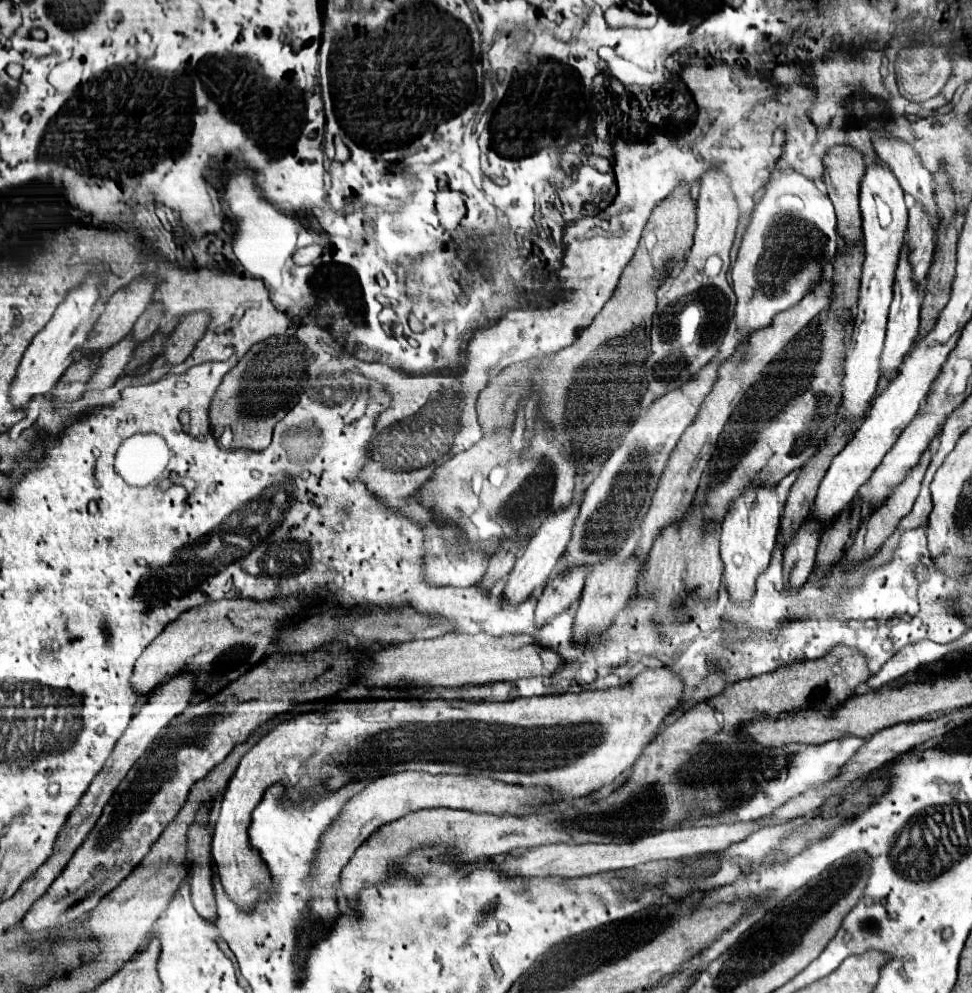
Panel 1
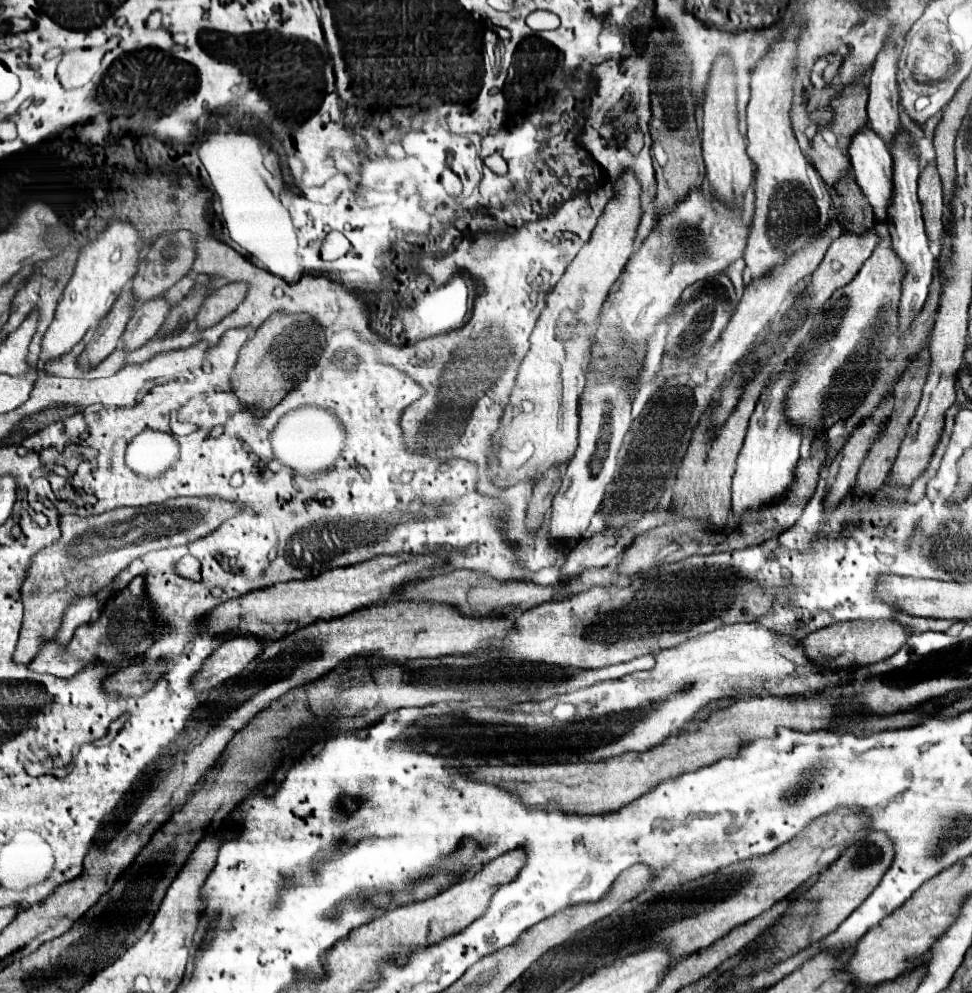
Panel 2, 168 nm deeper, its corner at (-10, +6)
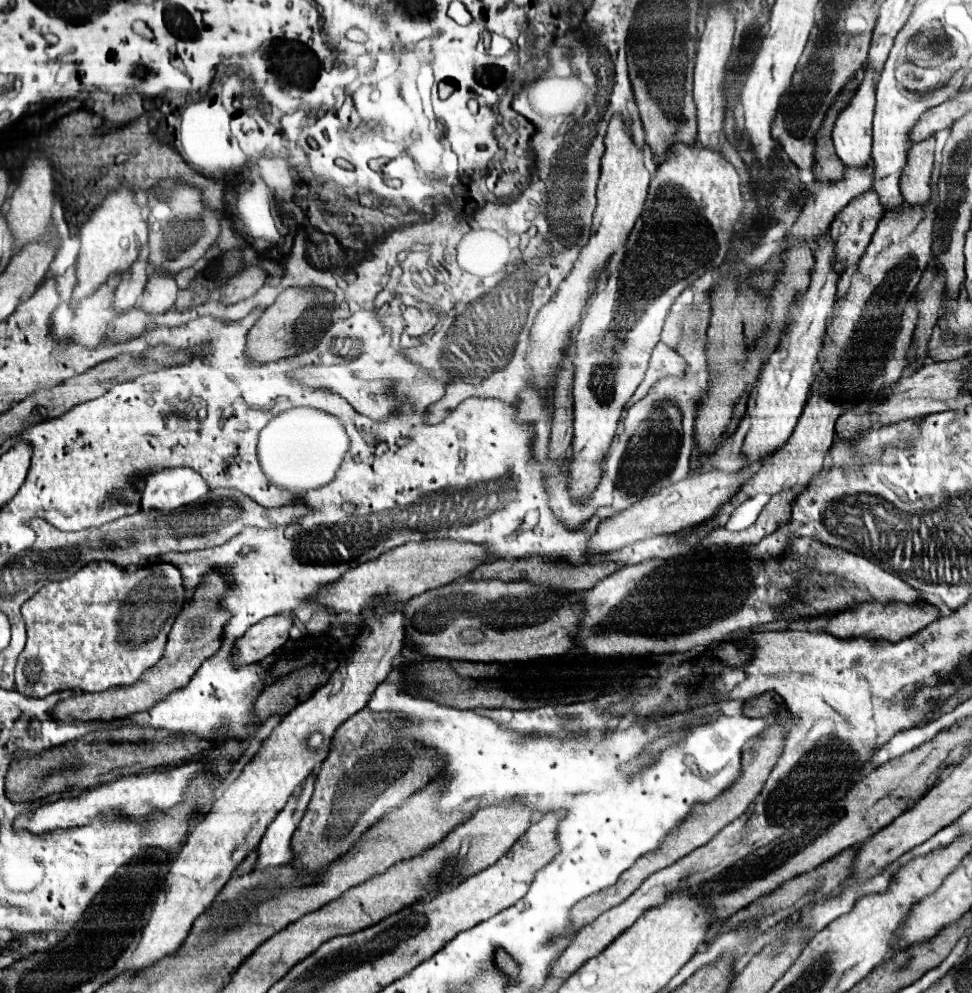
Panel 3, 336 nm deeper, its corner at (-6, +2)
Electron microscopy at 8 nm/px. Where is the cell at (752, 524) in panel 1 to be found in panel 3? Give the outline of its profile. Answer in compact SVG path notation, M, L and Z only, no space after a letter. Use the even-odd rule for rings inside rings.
M822 235L816 241L814 259L816 259L816 265L812 271L812 283L808 291L802 295L802 299L798 299L796 307L790 309L792 323L788 325L788 331L782 337L780 347L766 361L762 375L760 375L760 383L756 385L754 397L748 407L750 429L742 445L742 457L746 459L746 467L766 459L790 439L800 419L800 413L806 407L808 389L816 377L818 353L822 349L820 345L824 343L826 317L832 313L832 303L836 299L836 283L838 283L838 275L832 269L834 247L832 247L830 235Z

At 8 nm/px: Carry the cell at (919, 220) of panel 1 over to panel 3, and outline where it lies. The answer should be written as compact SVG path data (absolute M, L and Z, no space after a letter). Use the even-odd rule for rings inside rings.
M934 137L914 143L912 151L908 151L908 163L904 167L904 175L900 179L900 189L908 205L924 207L932 199L932 165L934 165Z

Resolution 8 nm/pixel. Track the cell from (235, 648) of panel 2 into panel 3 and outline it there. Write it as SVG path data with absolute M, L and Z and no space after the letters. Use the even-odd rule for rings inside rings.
M272 615L262 619L260 623L252 625L240 641L232 647L232 665L234 667L246 667L252 663L260 663L264 657L274 653L278 647L282 647L288 639L288 629L292 625L292 619L288 615Z

